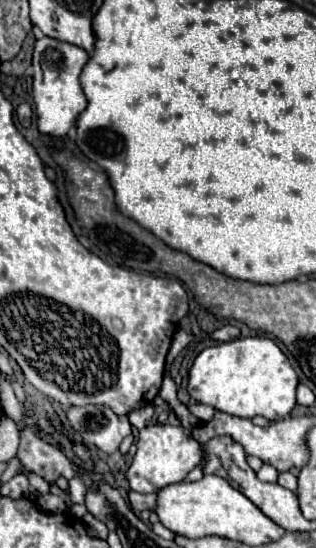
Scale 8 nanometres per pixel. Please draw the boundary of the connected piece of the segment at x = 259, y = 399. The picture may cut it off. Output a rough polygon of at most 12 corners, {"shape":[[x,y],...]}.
{"shape":[[269,337],[205,347],[191,399],[283,419],[299,379]]}

